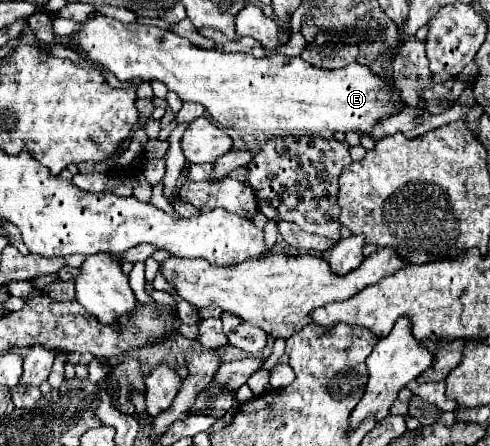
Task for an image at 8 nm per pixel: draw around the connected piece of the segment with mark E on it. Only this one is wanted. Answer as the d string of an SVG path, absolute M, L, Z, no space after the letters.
M92 16L82 24L82 30L72 36L80 44L80 48L102 66L106 66L118 80L128 82L134 78L142 80L160 80L168 86L168 90L176 92L184 102L198 102L206 108L206 112L216 120L216 124L224 128L232 128L242 134L252 132L268 132L276 136L276 132L358 132L372 134L376 122L400 114L404 110L402 96L394 82L386 82L382 76L372 72L368 66L348 64L338 70L316 68L302 58L288 58L284 54L276 54L272 58L254 58L250 54L228 54L222 50L202 50L192 46L186 38L160 30L154 26L142 24L122 24L110 16Z

